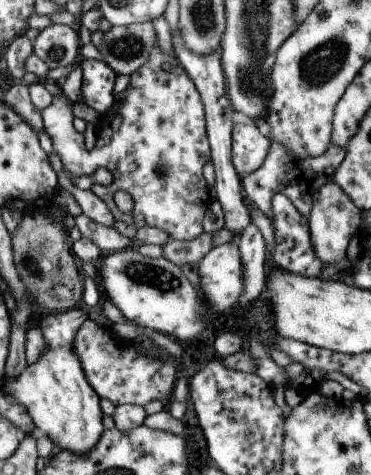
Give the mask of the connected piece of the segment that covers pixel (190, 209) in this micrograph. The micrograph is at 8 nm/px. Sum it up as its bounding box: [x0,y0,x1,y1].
[40,43,211,240]

